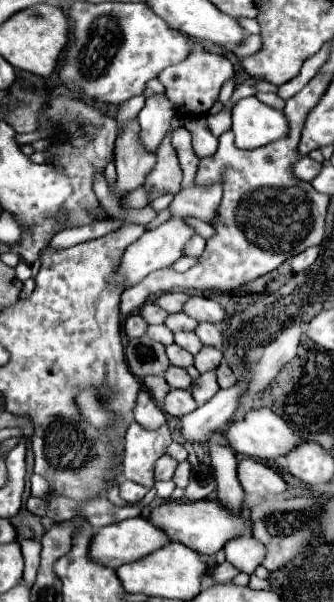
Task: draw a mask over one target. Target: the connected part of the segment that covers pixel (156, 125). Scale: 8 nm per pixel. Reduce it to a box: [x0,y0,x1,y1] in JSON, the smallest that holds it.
[137,95,175,153]

